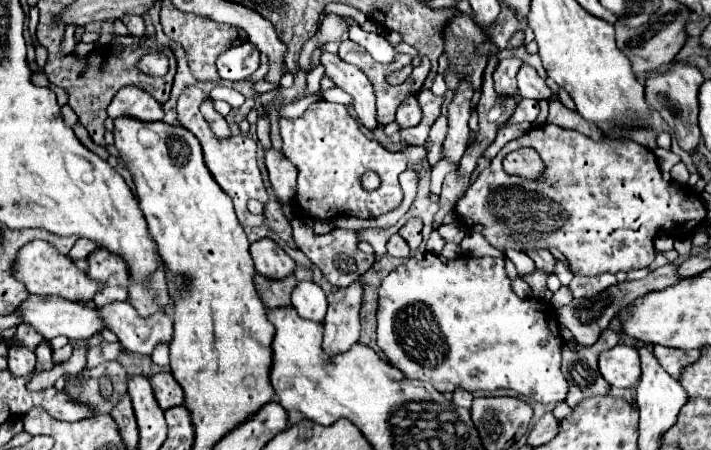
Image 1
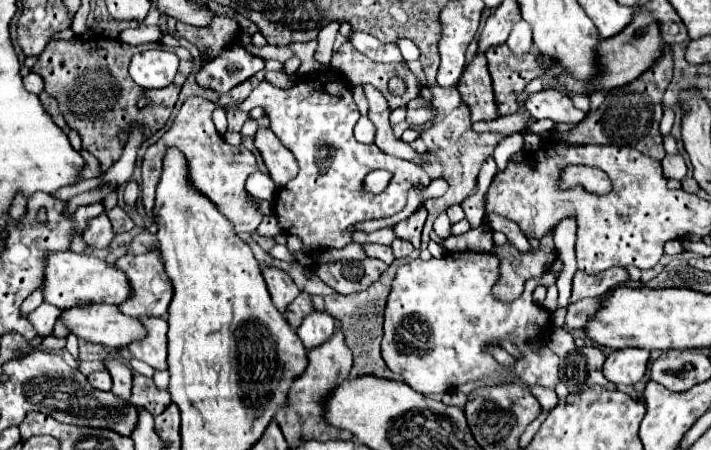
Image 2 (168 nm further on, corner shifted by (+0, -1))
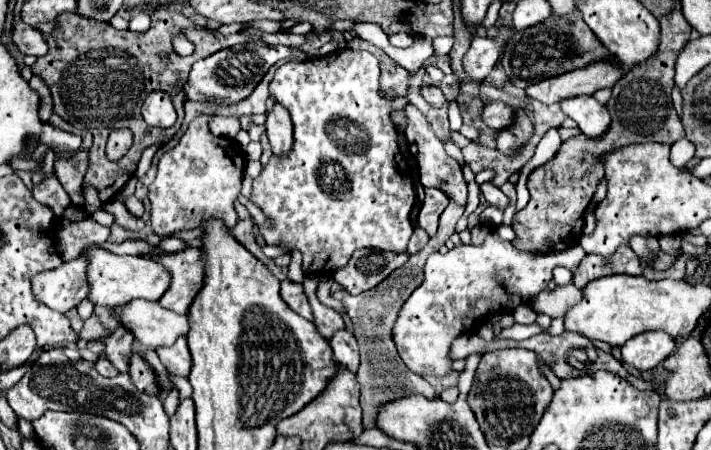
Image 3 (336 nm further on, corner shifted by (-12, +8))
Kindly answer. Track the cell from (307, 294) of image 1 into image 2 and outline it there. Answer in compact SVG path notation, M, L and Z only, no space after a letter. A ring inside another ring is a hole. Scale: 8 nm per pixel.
M312 311L302 319L302 325L298 327L298 337L304 343L306 349L312 349L320 343L324 343L334 329L334 319L328 315L328 311Z

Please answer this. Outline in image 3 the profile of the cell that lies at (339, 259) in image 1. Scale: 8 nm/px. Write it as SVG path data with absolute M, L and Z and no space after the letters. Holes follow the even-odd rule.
M356 250L348 264L334 272L334 282L338 282L350 294L362 294L384 278L388 278L396 268L408 260L408 254L382 252L382 250Z

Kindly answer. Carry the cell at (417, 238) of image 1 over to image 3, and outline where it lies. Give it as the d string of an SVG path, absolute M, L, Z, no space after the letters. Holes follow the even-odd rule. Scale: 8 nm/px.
M426 190L426 200L418 214L418 226L424 228L430 236L434 236L438 230L438 218L446 206L448 206L448 196L444 196L444 192Z

